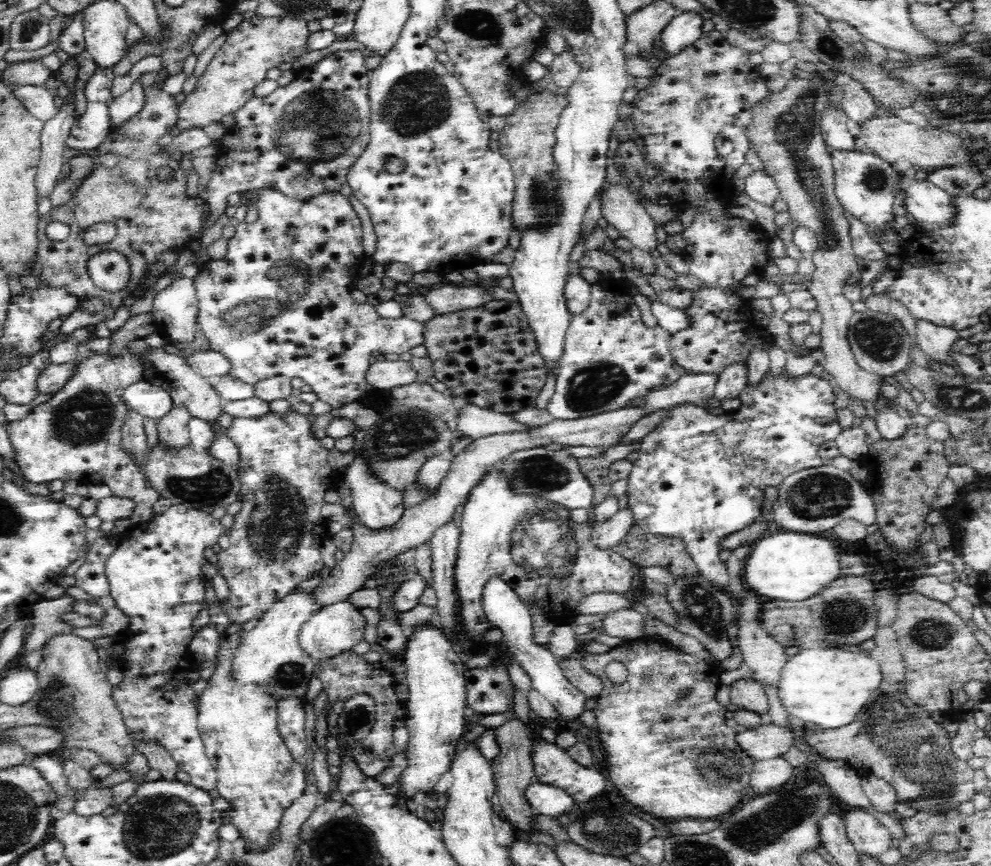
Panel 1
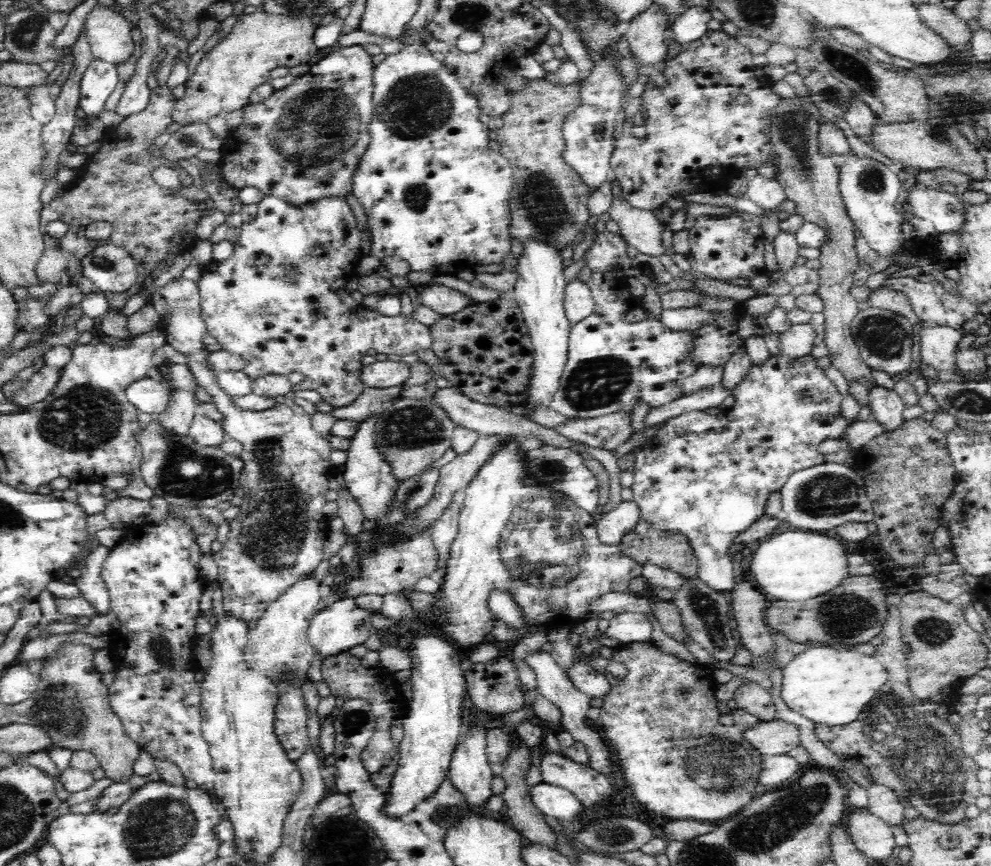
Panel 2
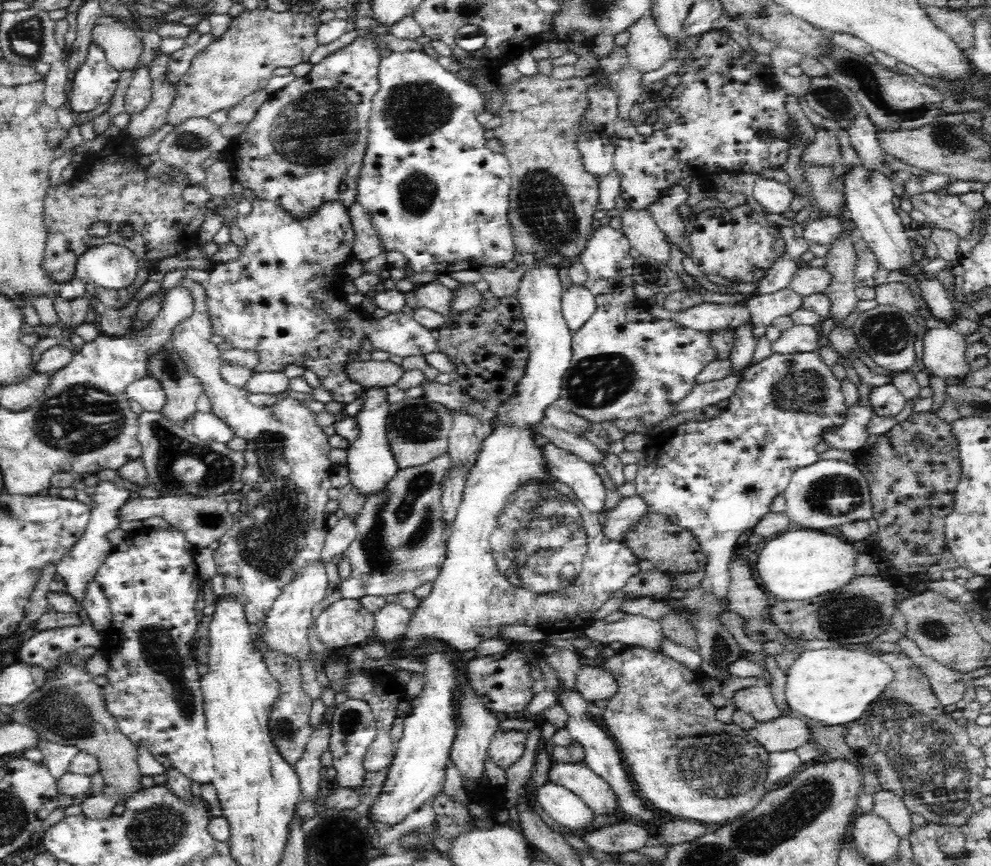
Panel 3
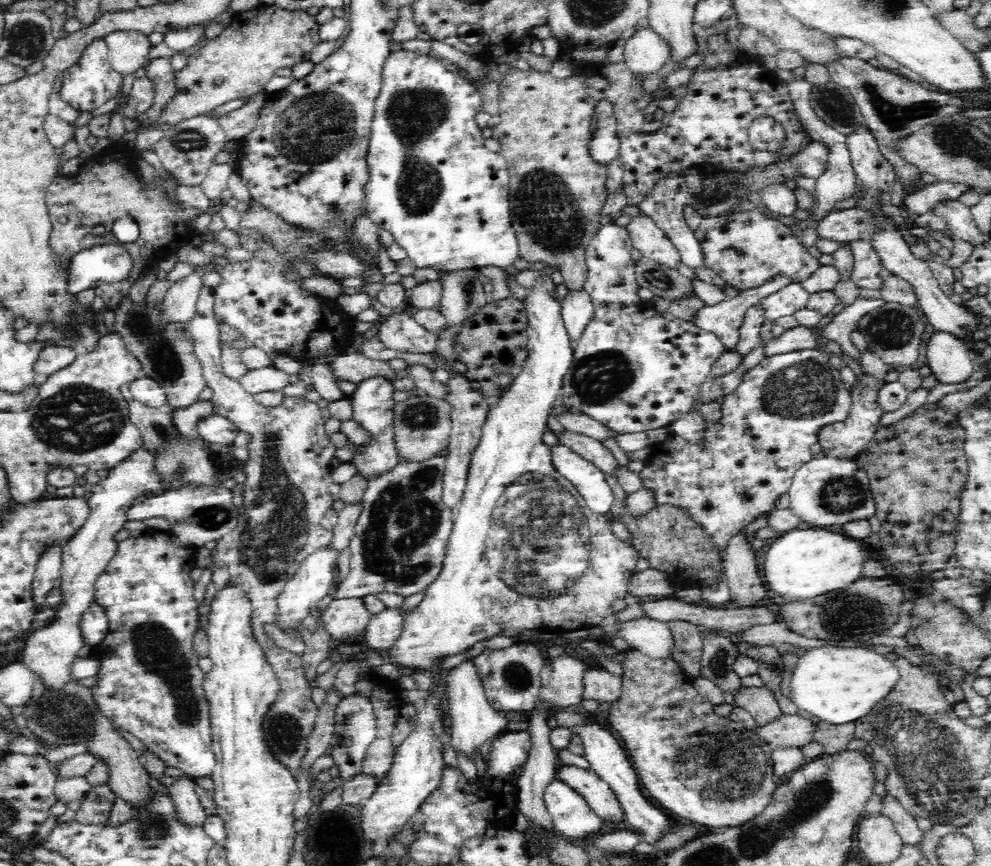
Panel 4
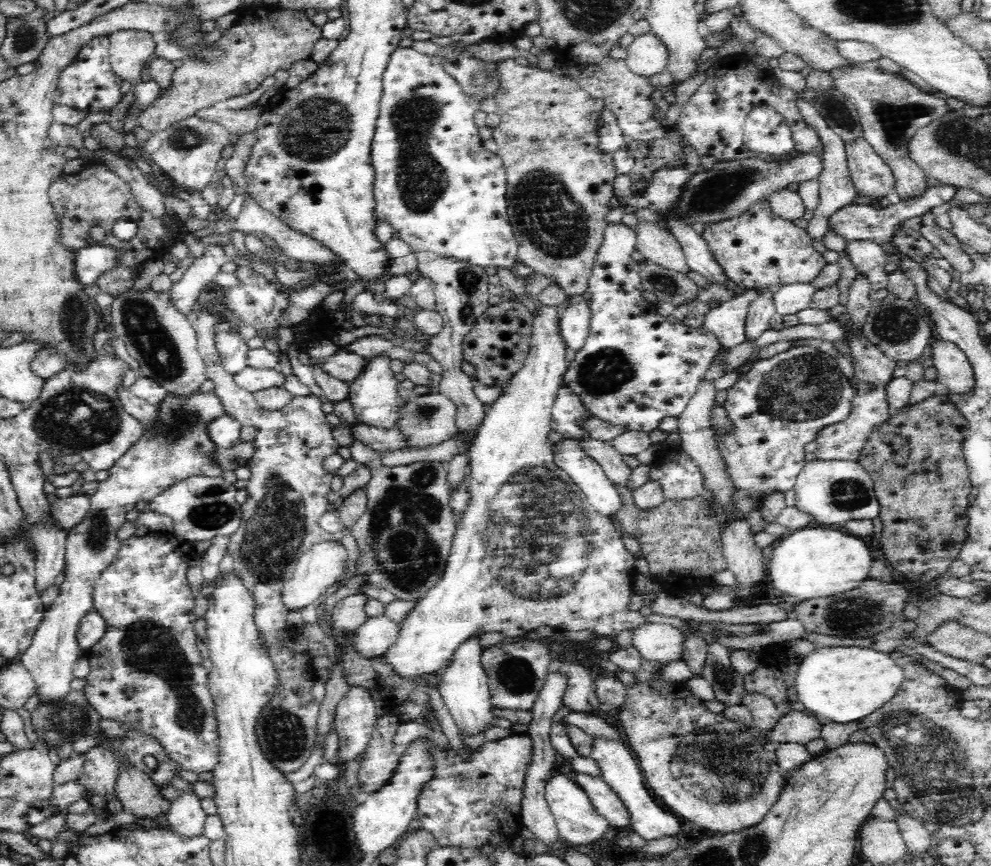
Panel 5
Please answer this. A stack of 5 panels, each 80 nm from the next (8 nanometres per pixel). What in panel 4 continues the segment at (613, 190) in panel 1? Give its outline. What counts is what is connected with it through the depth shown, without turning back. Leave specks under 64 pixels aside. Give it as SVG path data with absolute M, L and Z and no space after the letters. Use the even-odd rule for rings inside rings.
M640 213L631 217L625 226L630 233L633 247L642 253L642 256L656 260L668 268L678 268L681 263L680 251L668 238L668 235L654 222L654 219Z

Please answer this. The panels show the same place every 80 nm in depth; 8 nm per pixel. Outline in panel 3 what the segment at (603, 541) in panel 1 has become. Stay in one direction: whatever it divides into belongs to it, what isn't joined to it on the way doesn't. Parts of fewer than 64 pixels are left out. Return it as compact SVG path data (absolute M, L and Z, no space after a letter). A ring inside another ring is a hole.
M638 494L631 498L623 498L613 510L603 514L604 537L620 542L634 525L647 516L647 502Z

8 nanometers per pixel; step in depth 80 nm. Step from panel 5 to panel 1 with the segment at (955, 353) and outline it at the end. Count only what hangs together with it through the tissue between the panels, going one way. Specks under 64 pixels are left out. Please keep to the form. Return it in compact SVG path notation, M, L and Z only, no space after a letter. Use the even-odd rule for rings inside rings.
M916 320L916 332L917 344L929 360L955 366L956 362L950 352L952 344L959 338L958 331L926 320Z

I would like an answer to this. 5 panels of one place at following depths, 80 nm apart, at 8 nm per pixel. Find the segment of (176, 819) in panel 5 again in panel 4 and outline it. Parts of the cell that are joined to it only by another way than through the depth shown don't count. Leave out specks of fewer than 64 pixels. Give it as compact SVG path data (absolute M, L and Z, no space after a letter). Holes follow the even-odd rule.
M186 775L175 779L177 781L168 786L168 788L178 817L186 825L191 825L192 823L202 825L207 815L204 813L204 808L200 805L200 798L194 789L196 783Z

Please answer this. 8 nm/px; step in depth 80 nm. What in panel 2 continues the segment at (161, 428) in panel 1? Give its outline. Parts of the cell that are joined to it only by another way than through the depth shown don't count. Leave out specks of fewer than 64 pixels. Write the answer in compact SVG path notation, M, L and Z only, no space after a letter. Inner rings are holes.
M169 387L171 390L170 400L164 412L158 415L158 422L162 423L162 427L168 430L168 433L174 435L186 435L193 419L198 412L196 399L192 391L177 390Z

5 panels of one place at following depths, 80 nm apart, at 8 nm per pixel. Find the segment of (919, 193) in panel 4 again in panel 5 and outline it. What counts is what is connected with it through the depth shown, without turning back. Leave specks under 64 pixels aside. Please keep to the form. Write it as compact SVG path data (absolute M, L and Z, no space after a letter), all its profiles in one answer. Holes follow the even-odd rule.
M950 184L933 185L926 188L924 194L918 198L900 200L896 204L888 204L880 208L874 208L872 205L857 205L852 202L840 207L828 218L828 230L835 230L846 241L870 240L882 245L884 242L890 242L893 239L893 235L901 228L905 220L920 216L924 211L930 211L934 206L948 202L956 194L956 191L957 187Z

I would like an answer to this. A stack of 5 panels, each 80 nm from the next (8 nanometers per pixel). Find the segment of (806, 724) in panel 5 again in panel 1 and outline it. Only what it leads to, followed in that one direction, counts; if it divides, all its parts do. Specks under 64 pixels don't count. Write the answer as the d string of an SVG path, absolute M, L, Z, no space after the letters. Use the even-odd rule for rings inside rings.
M764 720L753 729L738 729L738 748L755 762L782 757L794 745L794 733L788 727Z

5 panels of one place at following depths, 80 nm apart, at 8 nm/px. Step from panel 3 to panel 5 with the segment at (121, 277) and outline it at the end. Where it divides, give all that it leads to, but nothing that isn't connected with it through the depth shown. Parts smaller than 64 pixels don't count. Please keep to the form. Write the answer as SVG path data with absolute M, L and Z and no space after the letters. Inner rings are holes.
M92 245L77 250L76 258L74 258L74 263L76 263L74 277L84 288L94 284L100 274L114 267L117 254L119 254L117 250L114 251L109 246L102 245Z

